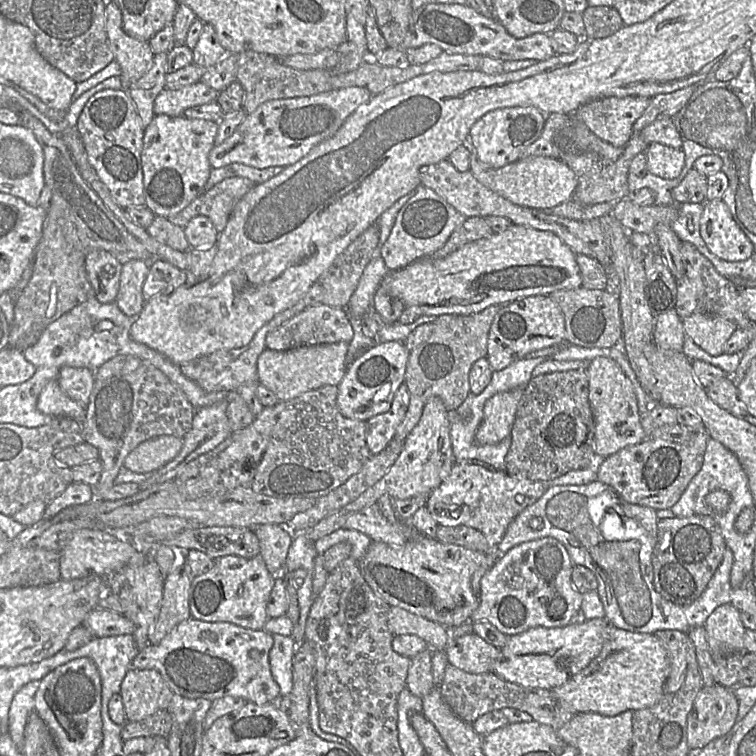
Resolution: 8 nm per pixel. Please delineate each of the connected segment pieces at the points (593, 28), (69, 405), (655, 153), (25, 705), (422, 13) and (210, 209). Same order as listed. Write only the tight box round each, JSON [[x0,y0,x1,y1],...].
[[582,6,624,39],[37,380,86,425],[645,143,684,179],[9,680,40,739],[404,4,556,62],[168,177,255,234]]

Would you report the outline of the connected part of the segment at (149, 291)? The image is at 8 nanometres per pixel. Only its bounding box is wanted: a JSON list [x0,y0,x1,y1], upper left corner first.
[143,259,189,301]

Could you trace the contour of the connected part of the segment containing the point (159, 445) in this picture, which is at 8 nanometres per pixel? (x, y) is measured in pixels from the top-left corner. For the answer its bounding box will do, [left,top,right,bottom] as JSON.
[124,435,183,473]

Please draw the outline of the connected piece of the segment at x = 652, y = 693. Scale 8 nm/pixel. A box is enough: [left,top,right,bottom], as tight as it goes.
[552,625,668,716]

